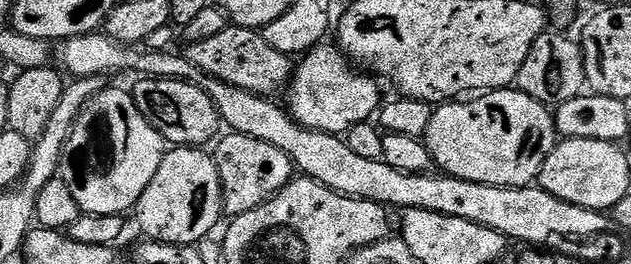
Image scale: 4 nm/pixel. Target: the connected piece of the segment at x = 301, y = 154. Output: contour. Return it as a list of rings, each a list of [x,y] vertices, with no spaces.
[[[103,31],[71,37],[62,42],[58,49],[58,68],[64,74],[72,73],[70,76],[75,79],[107,77],[112,75],[111,73],[139,73],[135,75],[142,75],[144,78],[164,77],[170,81],[184,81],[196,85],[201,91],[205,91],[205,95],[209,95],[209,99],[213,99],[213,107],[219,113],[220,122],[230,132],[273,143],[273,147],[278,147],[285,151],[285,155],[289,155],[292,166],[302,176],[313,178],[317,183],[337,191],[343,197],[372,201],[392,210],[396,209],[395,211],[424,209],[446,217],[469,219],[469,223],[489,227],[512,242],[523,241],[519,243],[527,247],[546,246],[543,244],[554,237],[595,237],[598,233],[606,231],[607,221],[609,225],[606,212],[565,203],[538,187],[506,189],[469,183],[465,179],[446,175],[406,173],[397,171],[397,167],[389,167],[389,163],[383,160],[365,159],[362,155],[356,155],[342,136],[297,124],[282,104],[274,105],[274,100],[259,97],[255,93],[233,87],[233,83],[225,83],[208,73],[202,73],[200,69],[193,67],[193,63],[189,63],[186,55],[179,54],[178,57],[175,51],[138,53],[138,48],[123,45]]]

